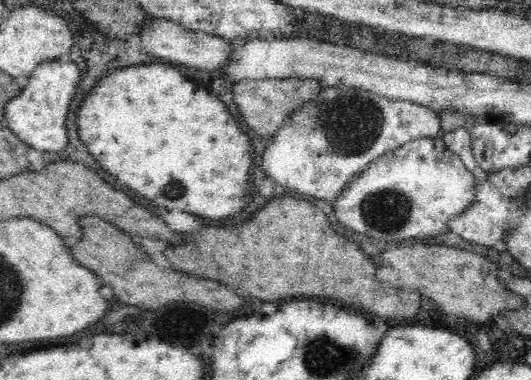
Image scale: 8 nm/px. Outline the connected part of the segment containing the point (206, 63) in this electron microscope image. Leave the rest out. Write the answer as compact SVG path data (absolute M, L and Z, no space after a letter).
M153 18L150 23L142 25L140 33L140 45L156 57L162 57L169 62L186 64L194 69L215 73L229 58L229 42L221 37L206 33L204 30L193 30L182 26L180 22L172 18Z

